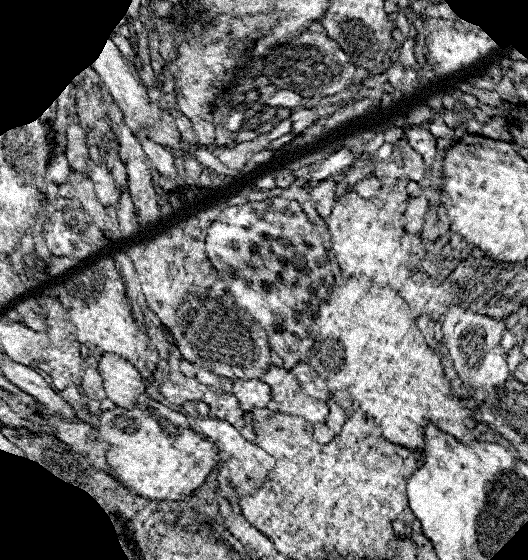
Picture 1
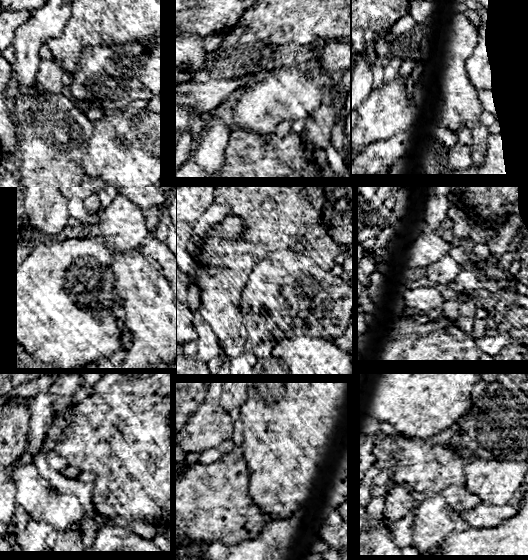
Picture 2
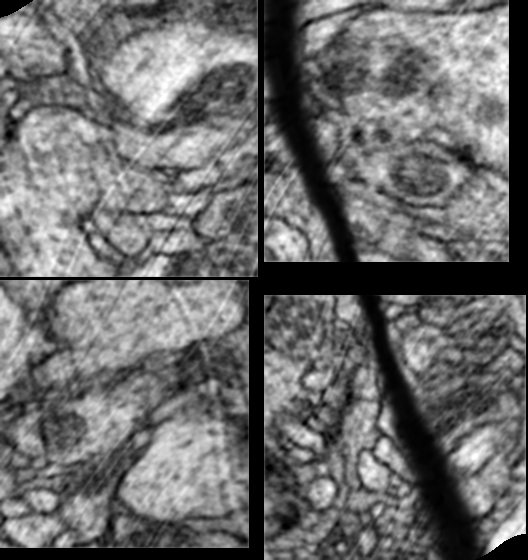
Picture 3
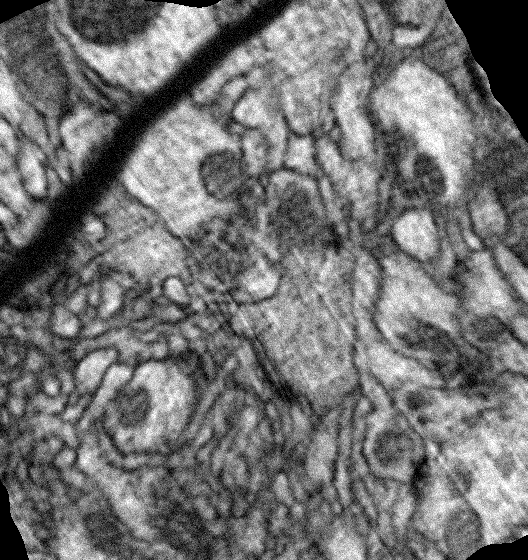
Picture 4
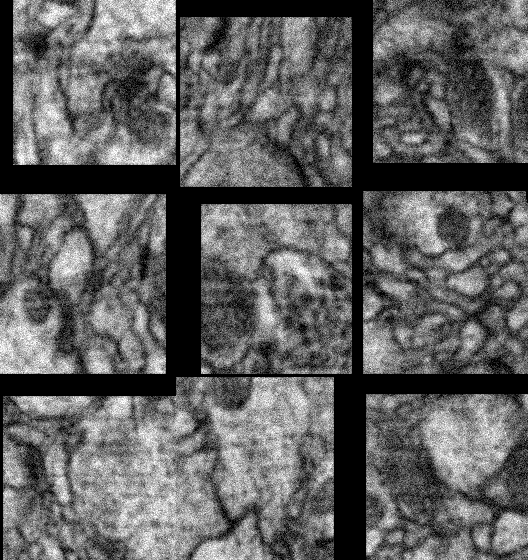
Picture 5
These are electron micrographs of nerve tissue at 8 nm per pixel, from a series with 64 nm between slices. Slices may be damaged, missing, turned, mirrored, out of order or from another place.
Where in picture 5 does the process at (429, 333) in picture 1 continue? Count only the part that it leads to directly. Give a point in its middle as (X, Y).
(309, 445)

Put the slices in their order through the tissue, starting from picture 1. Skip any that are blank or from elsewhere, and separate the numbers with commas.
1, 5, 4, 3, 2

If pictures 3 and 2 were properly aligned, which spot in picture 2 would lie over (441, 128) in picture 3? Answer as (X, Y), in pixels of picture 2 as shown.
(197, 47)

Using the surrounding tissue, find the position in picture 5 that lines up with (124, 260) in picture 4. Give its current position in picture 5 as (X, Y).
(389, 354)

